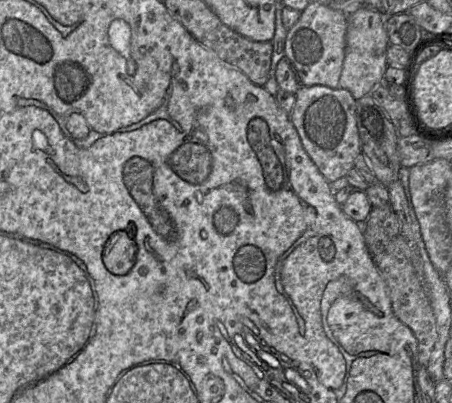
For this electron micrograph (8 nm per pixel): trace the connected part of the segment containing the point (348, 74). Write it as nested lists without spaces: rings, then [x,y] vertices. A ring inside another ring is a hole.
[[[359,9],[348,16],[345,57],[339,87],[349,91],[355,100],[370,94],[376,85],[384,81],[388,66],[386,52],[389,45],[385,16],[381,12]]]

